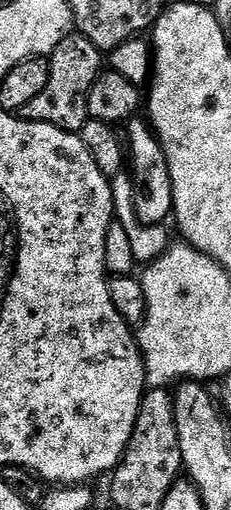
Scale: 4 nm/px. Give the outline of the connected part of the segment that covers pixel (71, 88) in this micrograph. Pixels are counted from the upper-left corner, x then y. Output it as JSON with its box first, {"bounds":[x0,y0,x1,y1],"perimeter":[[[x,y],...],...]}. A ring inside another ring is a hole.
{"bounds":[21,33,104,132],"perimeter":[[[71,33],[64,41],[60,41],[60,45],[56,45],[56,49],[48,56],[48,62],[48,85],[44,85],[43,91],[28,101],[28,105],[24,105],[21,118],[29,119],[31,123],[56,125],[65,131],[81,132],[88,118],[88,93],[104,70],[103,52],[98,51],[96,45],[92,45],[92,41],[84,36]]]}

